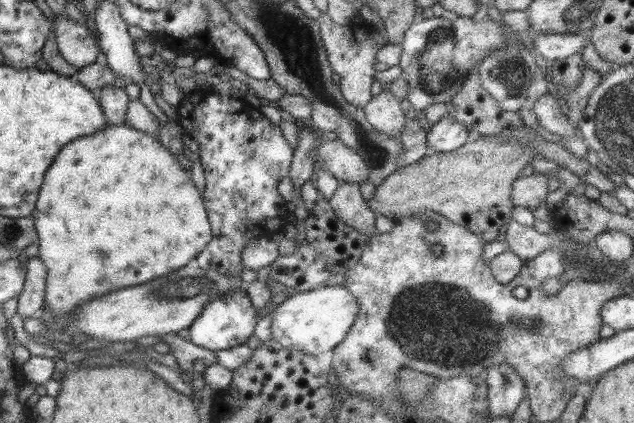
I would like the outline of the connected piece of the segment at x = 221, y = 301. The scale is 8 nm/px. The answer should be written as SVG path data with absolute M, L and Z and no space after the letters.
M237 288L227 294L216 296L201 310L197 319L185 330L185 335L195 346L200 346L210 351L227 350L241 344L253 332L255 323L259 320L255 308L250 304L244 289Z

